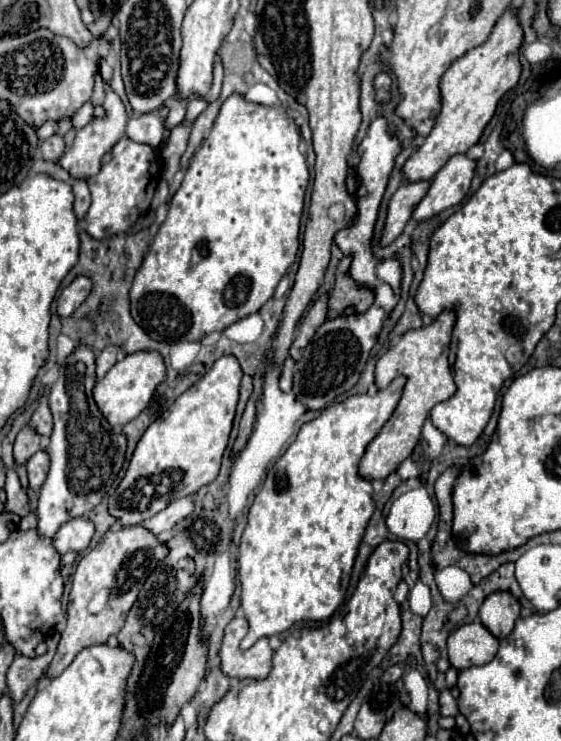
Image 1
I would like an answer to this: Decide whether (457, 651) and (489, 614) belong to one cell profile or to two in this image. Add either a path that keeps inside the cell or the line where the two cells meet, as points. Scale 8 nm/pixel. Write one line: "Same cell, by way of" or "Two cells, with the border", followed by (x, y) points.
Two cells, with the border (478, 619), (500, 641)

